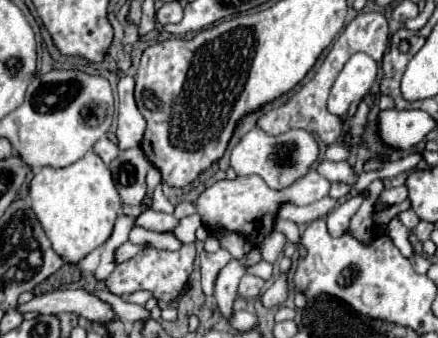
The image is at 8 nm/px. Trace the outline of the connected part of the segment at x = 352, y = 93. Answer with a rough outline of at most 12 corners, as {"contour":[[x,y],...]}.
{"contour":[[355,53],[337,75],[329,111],[345,115],[377,79],[377,63]]}

